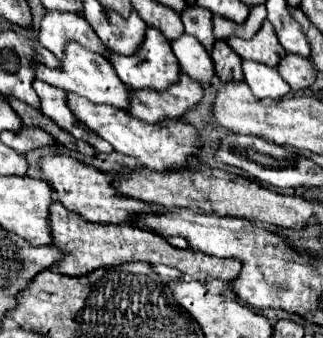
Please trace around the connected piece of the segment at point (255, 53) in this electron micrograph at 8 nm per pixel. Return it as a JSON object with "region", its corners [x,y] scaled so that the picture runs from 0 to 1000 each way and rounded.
{"region":[[[817,59],[811,83],[786,101],[786,112],[755,118],[737,107],[712,107],[700,112],[700,130],[755,178],[786,178],[786,183],[811,183],[824,195],[854,195],[861,178],[885,160],[885,148],[873,142],[873,130],[854,112],[848,77]]]}

